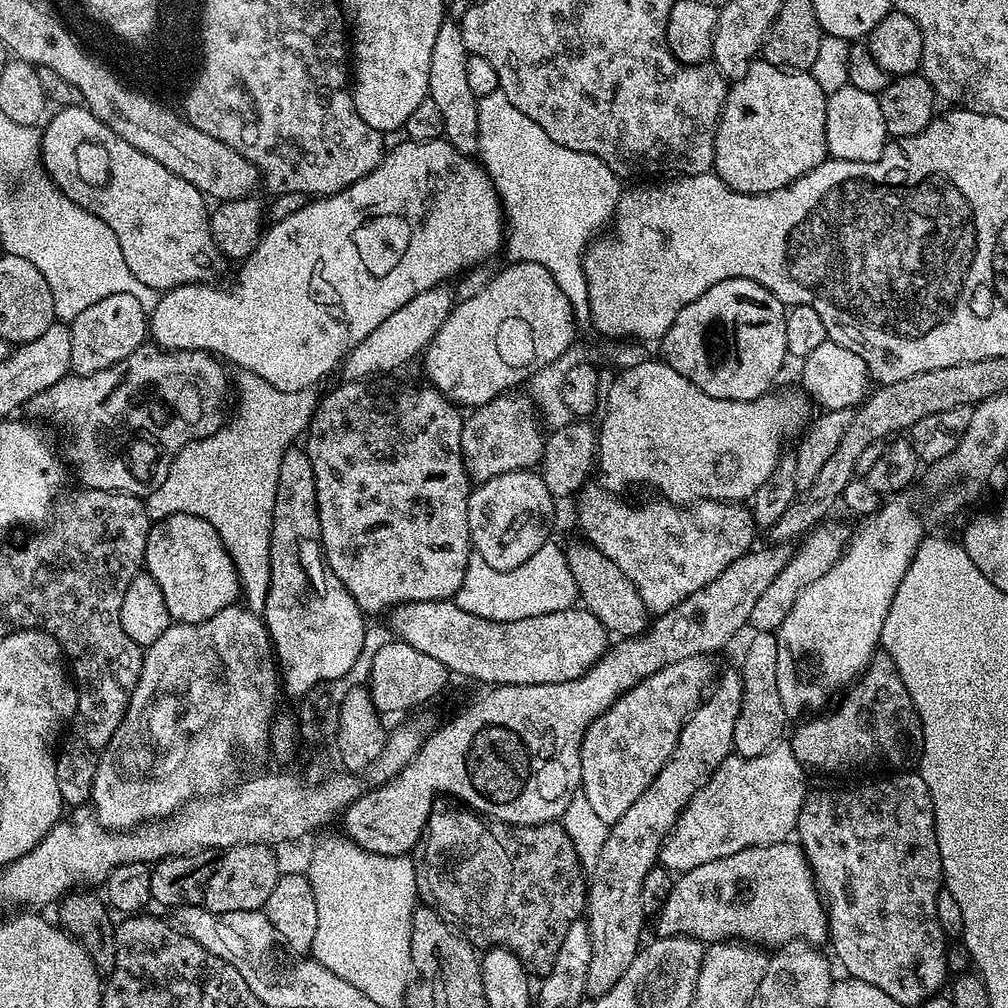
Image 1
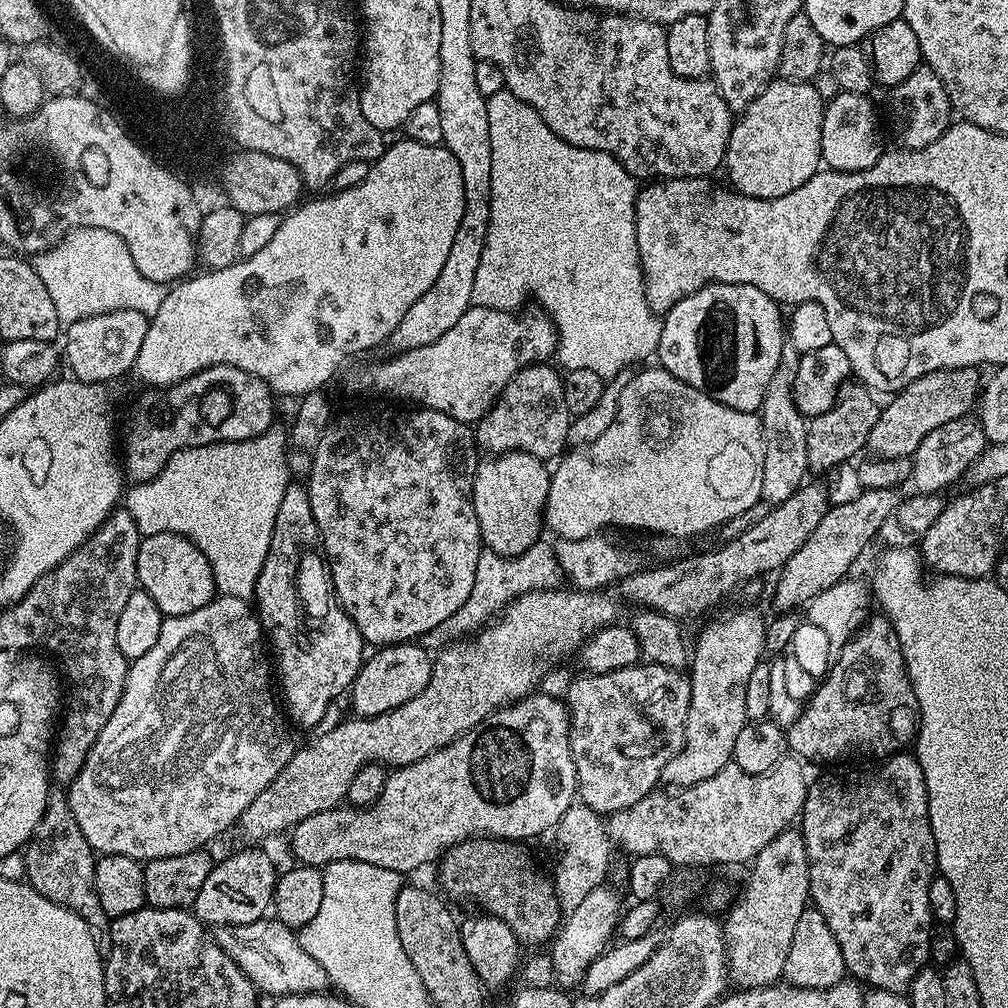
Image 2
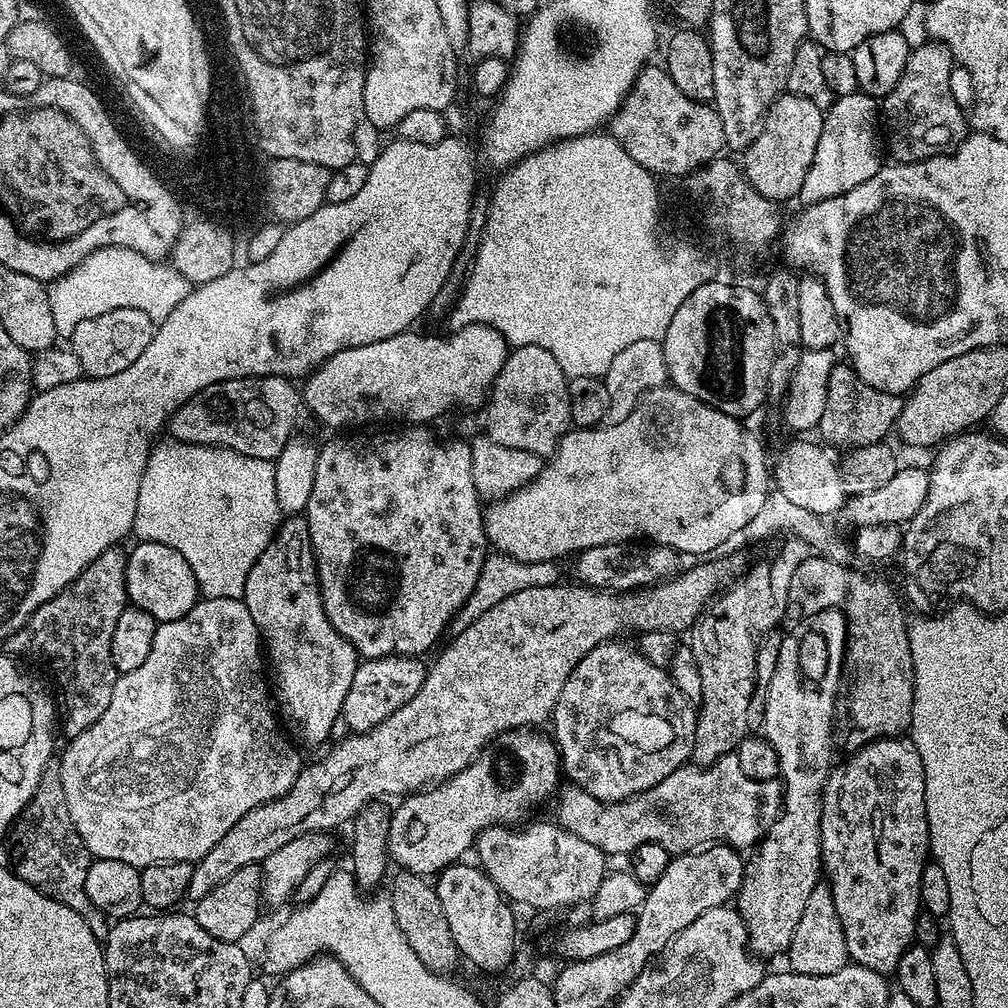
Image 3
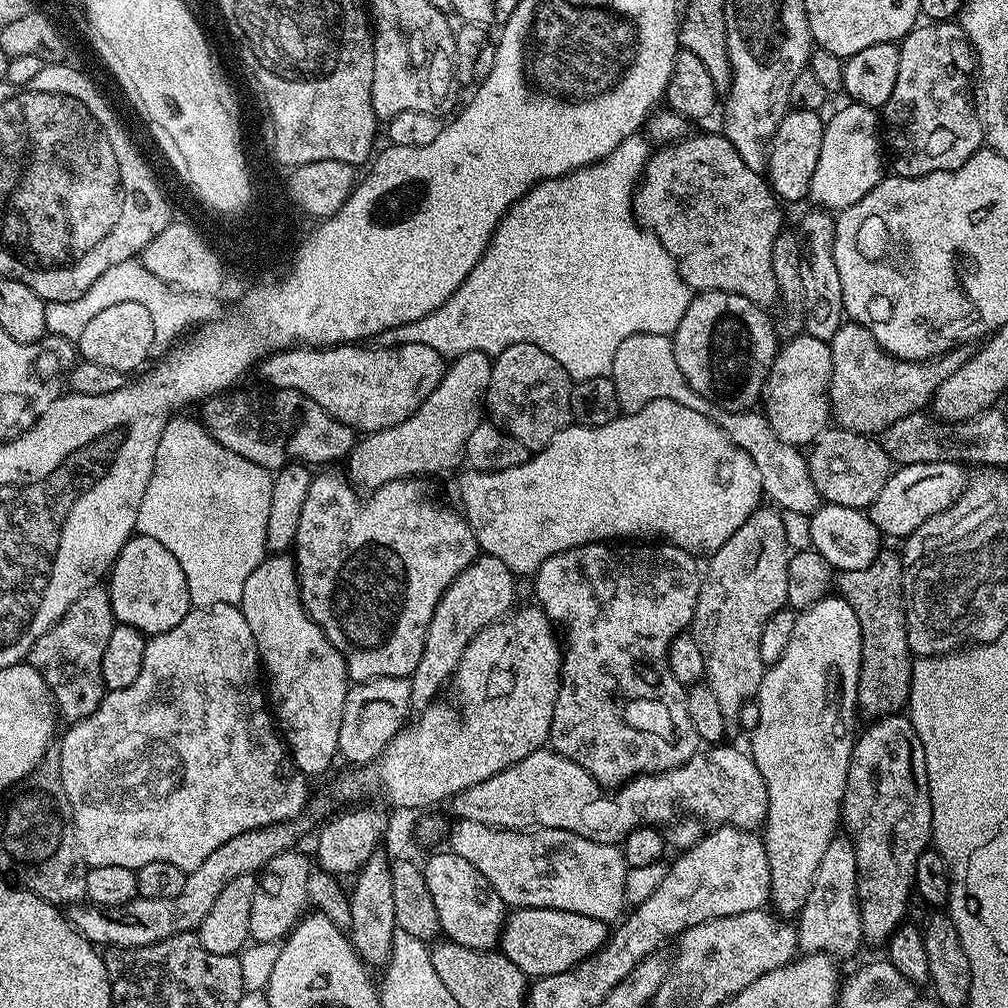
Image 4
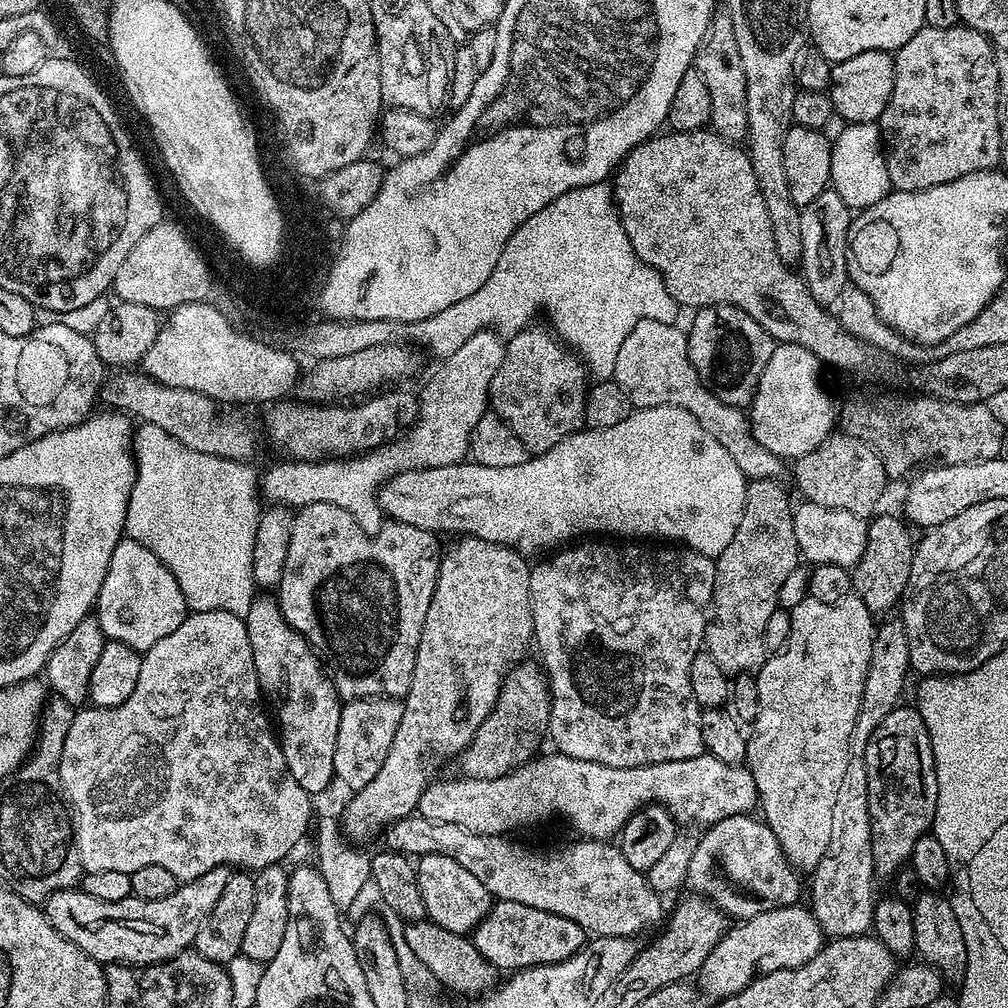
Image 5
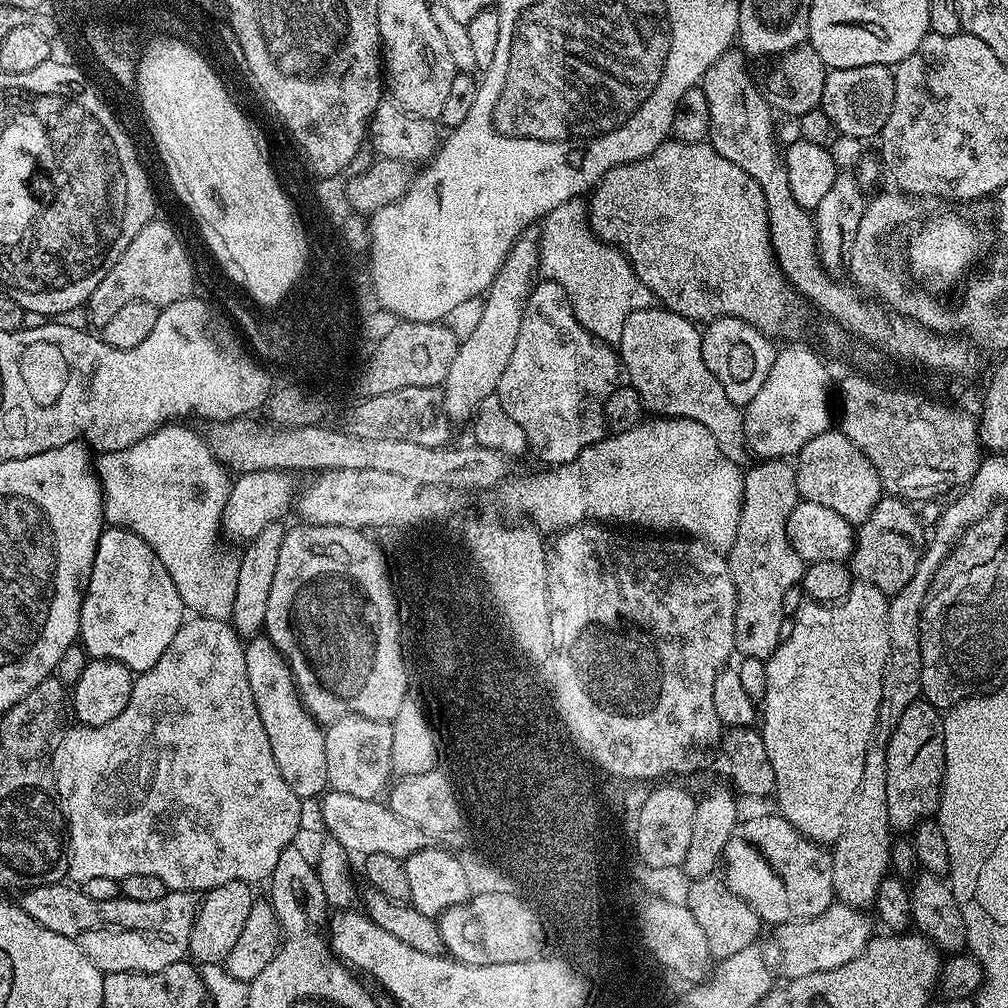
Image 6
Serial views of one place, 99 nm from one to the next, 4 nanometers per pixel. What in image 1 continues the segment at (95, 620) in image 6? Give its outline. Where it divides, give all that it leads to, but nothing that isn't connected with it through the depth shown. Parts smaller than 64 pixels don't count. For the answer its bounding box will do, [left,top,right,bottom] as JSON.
[144,514,241,624]

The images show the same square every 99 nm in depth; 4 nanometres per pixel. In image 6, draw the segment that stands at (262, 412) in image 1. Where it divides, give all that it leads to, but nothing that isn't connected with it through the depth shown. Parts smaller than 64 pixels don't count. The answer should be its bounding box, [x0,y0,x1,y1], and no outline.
[94,422,235,620]

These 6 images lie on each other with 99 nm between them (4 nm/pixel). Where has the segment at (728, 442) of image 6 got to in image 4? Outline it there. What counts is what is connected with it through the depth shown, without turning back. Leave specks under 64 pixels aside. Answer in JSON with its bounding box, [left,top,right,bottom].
[610,332,822,514]

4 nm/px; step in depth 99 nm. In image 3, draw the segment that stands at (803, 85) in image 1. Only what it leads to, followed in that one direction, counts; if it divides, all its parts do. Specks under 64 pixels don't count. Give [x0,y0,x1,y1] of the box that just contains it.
[742,94,824,202]

